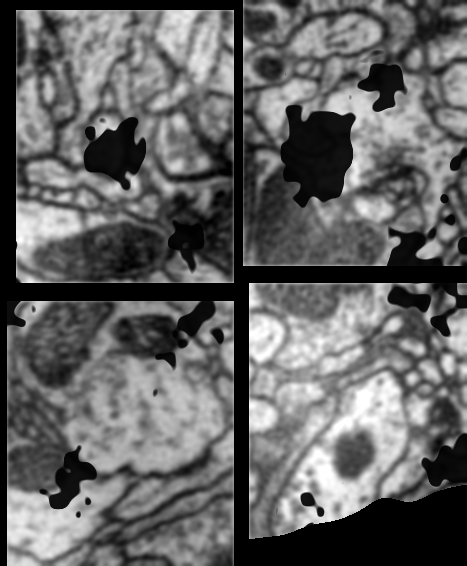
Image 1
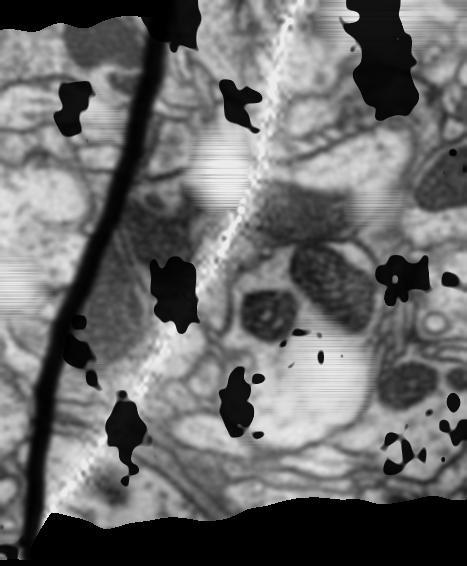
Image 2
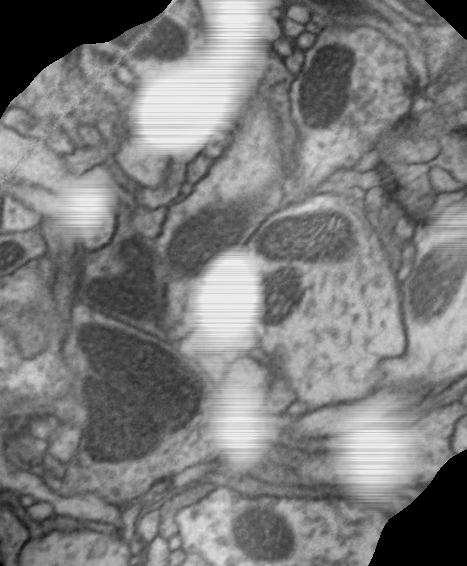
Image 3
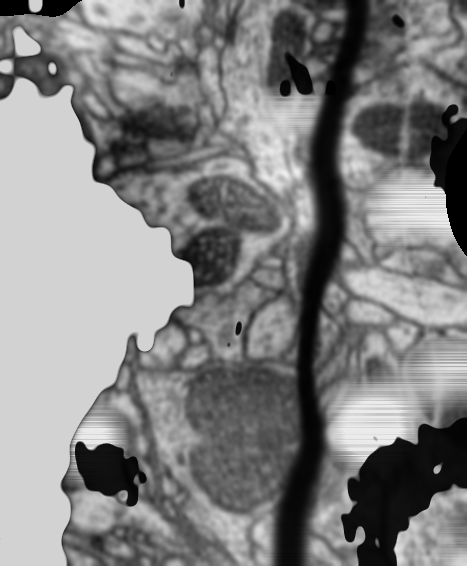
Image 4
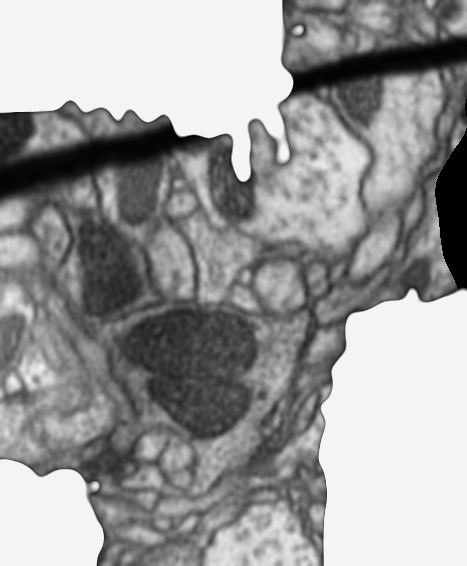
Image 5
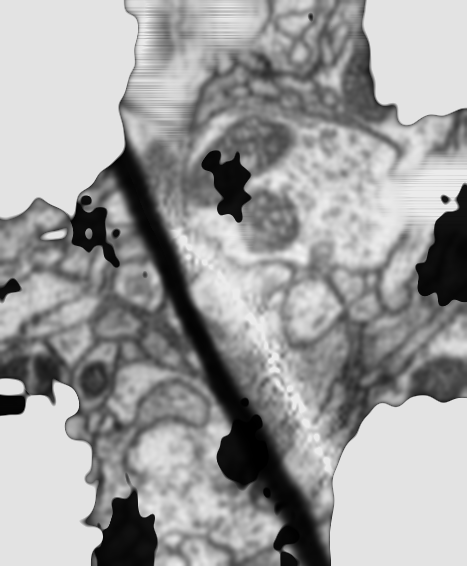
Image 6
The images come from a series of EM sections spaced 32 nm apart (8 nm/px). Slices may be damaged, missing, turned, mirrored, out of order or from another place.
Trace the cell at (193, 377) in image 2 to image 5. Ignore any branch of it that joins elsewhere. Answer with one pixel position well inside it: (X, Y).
(317, 276)

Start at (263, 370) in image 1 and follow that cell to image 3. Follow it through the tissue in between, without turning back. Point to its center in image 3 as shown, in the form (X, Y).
(274, 430)

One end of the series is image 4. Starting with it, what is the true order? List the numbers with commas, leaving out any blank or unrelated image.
4, 5, 3, 6, 1, 2

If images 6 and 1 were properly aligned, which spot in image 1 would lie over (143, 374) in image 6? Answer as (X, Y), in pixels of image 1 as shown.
(273, 112)

